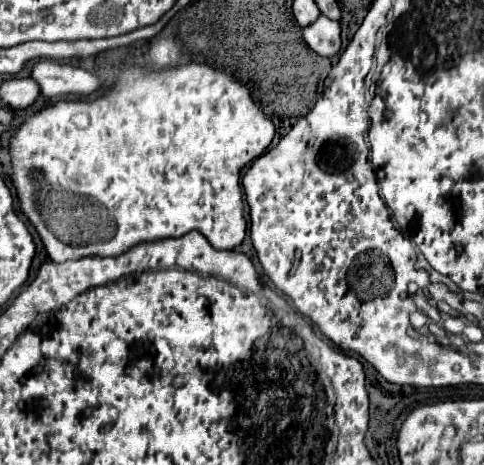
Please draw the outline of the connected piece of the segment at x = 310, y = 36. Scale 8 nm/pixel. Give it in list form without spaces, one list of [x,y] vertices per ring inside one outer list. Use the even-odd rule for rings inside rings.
[[[318,17],[316,23],[304,29],[304,39],[312,51],[322,57],[334,57],[340,51],[340,23],[328,17]]]

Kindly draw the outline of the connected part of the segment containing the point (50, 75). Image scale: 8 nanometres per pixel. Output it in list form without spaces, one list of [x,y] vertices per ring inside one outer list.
[[[50,59],[38,61],[32,69],[32,77],[42,87],[44,97],[60,97],[60,95],[88,97],[102,89],[102,81],[96,75],[80,67],[56,63]]]

